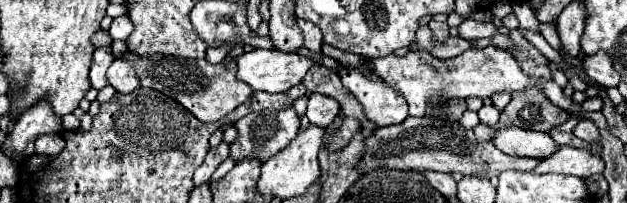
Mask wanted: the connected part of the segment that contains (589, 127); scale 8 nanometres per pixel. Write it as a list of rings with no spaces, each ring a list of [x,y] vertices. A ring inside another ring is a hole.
[[[580,119],[580,123],[574,127],[574,135],[584,141],[600,141],[600,129],[592,119]]]

